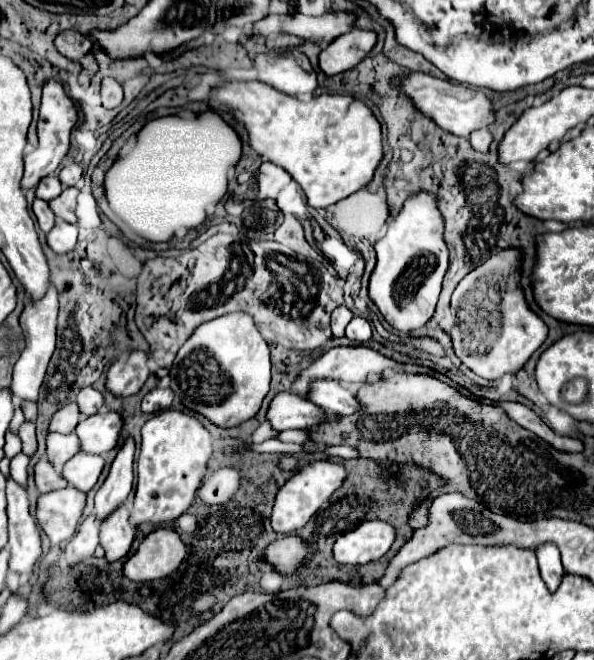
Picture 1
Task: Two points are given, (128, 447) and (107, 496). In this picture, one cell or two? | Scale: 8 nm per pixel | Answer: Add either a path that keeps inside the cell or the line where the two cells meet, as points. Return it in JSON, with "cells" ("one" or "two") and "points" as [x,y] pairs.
{"cells":"one","points":[[108,487]]}

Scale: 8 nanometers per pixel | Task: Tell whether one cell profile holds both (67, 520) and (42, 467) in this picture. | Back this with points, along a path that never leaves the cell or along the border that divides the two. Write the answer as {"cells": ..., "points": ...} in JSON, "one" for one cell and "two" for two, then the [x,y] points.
{"cells":"two","points":[[39,494],[50,493],[50,491],[57,491],[58,489],[64,489],[64,487],[67,487],[68,485]]}

